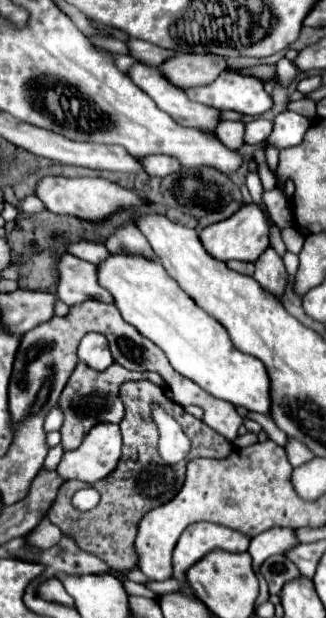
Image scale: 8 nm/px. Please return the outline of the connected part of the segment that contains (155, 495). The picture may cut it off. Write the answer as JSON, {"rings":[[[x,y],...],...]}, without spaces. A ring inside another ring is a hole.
{"rings":[[[136,381],[136,383],[122,385],[122,401],[126,405],[126,415],[120,423],[122,437],[124,437],[124,453],[122,453],[122,461],[118,463],[114,473],[110,477],[98,481],[98,485],[94,485],[94,489],[102,497],[100,503],[90,511],[78,511],[72,505],[72,495],[78,489],[84,489],[88,485],[82,481],[66,481],[62,485],[62,489],[58,491],[58,501],[54,501],[54,509],[50,509],[50,513],[48,513],[48,519],[56,527],[60,527],[64,533],[74,535],[74,539],[78,541],[78,545],[84,551],[104,557],[104,561],[116,571],[132,569],[138,563],[138,555],[134,549],[138,523],[148,511],[168,503],[170,499],[174,499],[178,495],[178,491],[184,485],[186,463],[196,457],[228,457],[232,453],[232,443],[226,437],[222,437],[220,433],[210,429],[204,421],[186,413],[184,407],[180,407],[178,403],[174,403],[172,399],[168,399],[164,395],[162,387],[158,387],[150,381]],[[154,403],[158,403],[182,427],[182,431],[186,431],[188,439],[192,441],[190,453],[186,455],[184,461],[180,461],[176,465],[164,463],[158,453],[158,429],[152,419]]]}

